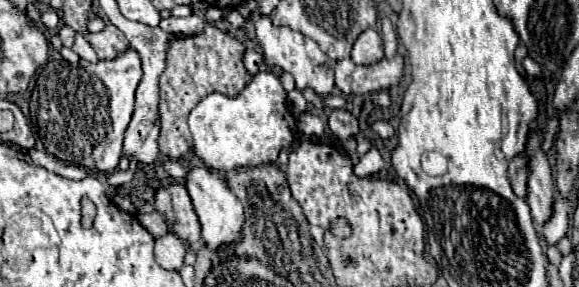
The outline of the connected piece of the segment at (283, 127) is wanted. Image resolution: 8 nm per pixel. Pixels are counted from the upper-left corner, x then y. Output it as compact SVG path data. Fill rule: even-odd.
M269 71L253 75L251 83L235 97L211 93L189 115L195 155L213 171L259 167L275 163L283 147L291 147L295 117L287 107L287 93L281 79Z

